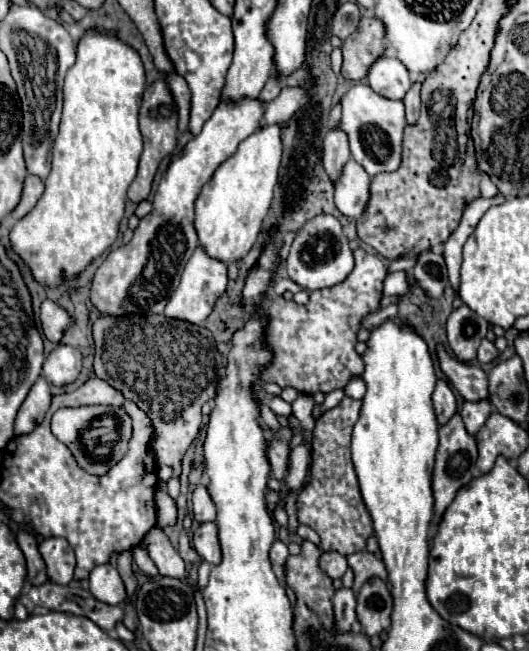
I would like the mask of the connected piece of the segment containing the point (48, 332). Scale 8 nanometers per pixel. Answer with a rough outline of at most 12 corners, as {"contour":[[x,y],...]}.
{"contour":[[47,298],[41,306],[45,338],[61,342],[75,320]]}

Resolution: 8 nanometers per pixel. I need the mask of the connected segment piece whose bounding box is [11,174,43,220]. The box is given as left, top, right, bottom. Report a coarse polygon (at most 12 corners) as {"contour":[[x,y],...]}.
{"contour":[[33,174],[25,178],[23,194],[15,210],[13,220],[23,218],[35,208],[35,202],[43,194],[41,178]]}

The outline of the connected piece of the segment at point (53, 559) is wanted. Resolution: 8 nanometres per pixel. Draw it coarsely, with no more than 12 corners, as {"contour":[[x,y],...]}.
{"contour":[[65,538],[39,544],[51,582],[69,584],[75,552]]}

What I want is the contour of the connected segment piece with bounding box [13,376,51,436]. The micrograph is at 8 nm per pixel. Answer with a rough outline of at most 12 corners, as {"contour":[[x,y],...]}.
{"contour":[[39,376],[17,412],[15,436],[43,422],[51,404],[49,382]]}

